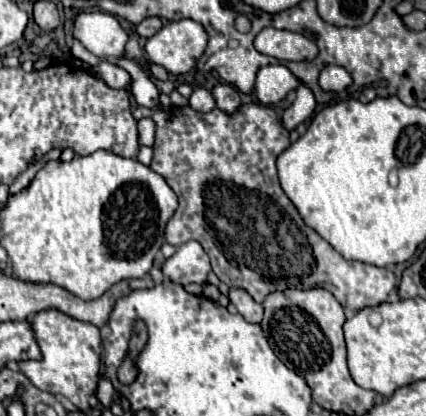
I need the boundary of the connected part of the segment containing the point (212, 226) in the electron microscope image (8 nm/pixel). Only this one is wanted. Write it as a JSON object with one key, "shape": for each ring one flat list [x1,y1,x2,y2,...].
{"shape":[[250,102,250,104,242,104,234,114,226,114,218,108,214,108,212,112,196,112,192,110,190,106,186,108,172,108,170,114,166,114,162,108,158,110,150,110,150,108,136,108,134,110,134,118,140,120,140,118,152,118,156,122,156,142,154,142,154,160,150,164,150,168,158,174,162,174,168,182,168,186,176,192,176,196,180,198,180,206,176,210,176,214,170,218,168,226,166,226,166,240,172,244,172,246,178,246,178,244,184,244,188,240,198,240,202,244,202,248,206,250,206,254,210,256,210,262,212,262,212,270,214,274,226,282,228,286,240,286,244,288,256,302,262,302,270,292,276,292,276,290,286,290,290,286,294,288,316,288,316,286,326,286,326,290,330,290,336,300,344,306,344,308,350,308,350,310,362,310,366,306,378,306,382,302,386,302,390,290,396,288,396,276,390,268,378,268,378,266,372,266,372,264,364,264,364,262,350,262,350,260,344,260,324,238,320,238,312,228,308,228,302,220,302,216,298,214,296,206,290,202,290,198,284,194,284,190,280,188,278,184,278,176,276,176,276,158,278,154,282,154,288,146,290,146,290,138,288,138,288,130,280,124,280,118,276,116,276,112,270,108,270,106,262,106,262,104,256,104,256,102]]}

